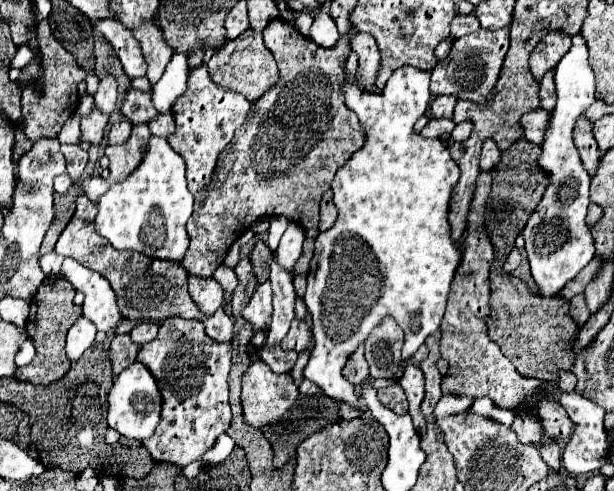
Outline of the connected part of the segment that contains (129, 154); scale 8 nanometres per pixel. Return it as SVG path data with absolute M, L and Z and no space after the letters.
M144 123L134 125L132 135L126 143L110 145L104 149L104 155L110 157L110 177L106 179L108 185L118 183L120 179L132 175L132 171L136 171L136 167L140 167L140 159L144 159L144 151L148 147L150 135L152 133L148 131L148 127Z

